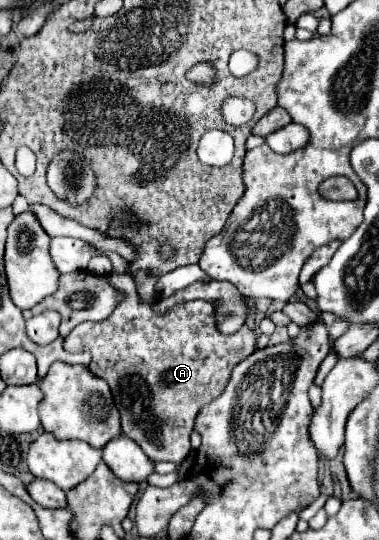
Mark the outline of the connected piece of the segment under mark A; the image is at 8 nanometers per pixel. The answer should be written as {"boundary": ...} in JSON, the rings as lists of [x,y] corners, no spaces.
{"boundary":[[[110,272],[106,280],[110,280],[118,292],[122,292],[122,304],[118,304],[118,308],[114,308],[106,320],[78,324],[64,338],[64,348],[70,352],[88,350],[92,354],[88,370],[108,382],[116,408],[122,416],[122,434],[132,438],[154,462],[180,464],[192,452],[190,432],[198,410],[224,390],[232,368],[254,352],[256,336],[248,322],[232,336],[220,334],[214,318],[214,304],[208,300],[192,300],[186,304],[176,304],[170,308],[170,312],[154,312],[156,298],[144,302],[138,296],[136,282],[130,280],[130,276]]]}

